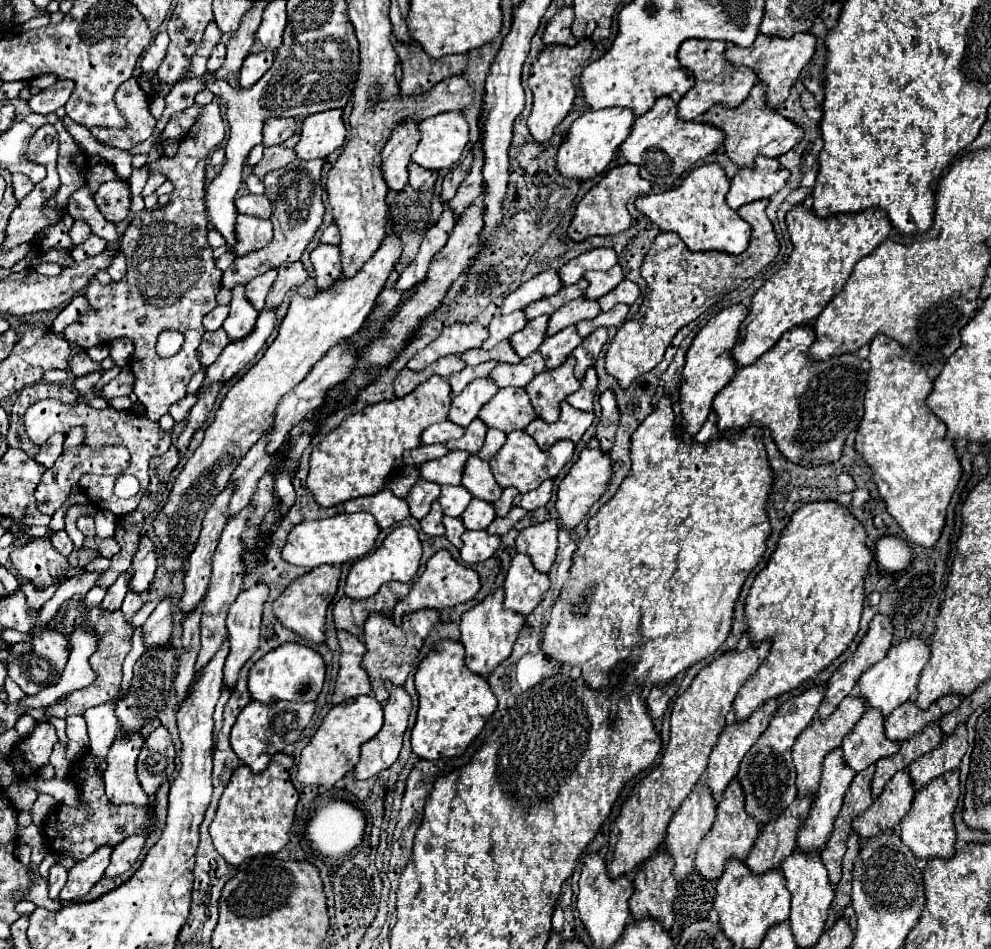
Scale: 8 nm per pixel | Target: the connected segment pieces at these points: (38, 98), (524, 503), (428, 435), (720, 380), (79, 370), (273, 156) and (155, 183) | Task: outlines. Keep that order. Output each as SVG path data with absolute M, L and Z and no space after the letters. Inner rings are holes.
M59 79L55 85L43 89L39 95L33 95L29 99L29 107L35 113L41 113L41 115L53 113L55 109L59 109L59 107L63 107L67 103L71 93L73 93L73 81Z
M547 479L547 481L545 481L543 485L539 485L537 489L529 491L529 493L525 493L525 495L517 495L513 503L515 503L517 507L523 507L523 509L527 509L527 511L533 511L533 509L537 509L537 507L543 507L543 505L551 499L551 491L553 491L553 481Z
M451 421L445 423L435 423L431 427L427 427L421 433L421 443L423 445L431 445L431 443L447 443L449 439L459 439L465 433L463 427L453 425Z
M743 303L723 309L713 319L709 319L709 323L697 333L697 337L693 339L693 343L687 351L685 369L681 375L681 415L683 415L681 423L689 435L699 433L707 415L711 413L715 395L731 381L731 377L739 369L731 351L739 339L739 327L741 327L743 319L747 317L747 313L749 313L749 309Z
M79 351L79 353L73 355L71 361L69 361L69 371L71 371L75 377L87 375L87 373L91 373L91 371L99 371L99 369L101 369L101 365L95 363L95 361L91 361L89 355L87 355L85 351Z
M295 133L293 137L289 137L289 141L283 141L281 145L273 145L273 147L265 147L263 151L263 159L253 167L253 173L257 177L263 177L267 175L269 171L275 171L275 169L283 169L287 167L291 161L295 161L295 143L299 141L299 133Z
M153 173L153 175L149 175L149 179L147 179L147 185L145 185L145 189L143 189L143 197L147 197L147 195L151 195L159 185L163 185L167 181L167 177L163 175L163 173Z

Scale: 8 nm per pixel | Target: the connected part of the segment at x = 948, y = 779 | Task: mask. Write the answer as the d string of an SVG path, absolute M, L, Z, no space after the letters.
M959 771L945 773L937 781L931 781L925 789L919 789L909 813L899 823L901 841L913 851L917 859L933 857L953 857L955 853L955 829L953 829L953 811L959 799Z

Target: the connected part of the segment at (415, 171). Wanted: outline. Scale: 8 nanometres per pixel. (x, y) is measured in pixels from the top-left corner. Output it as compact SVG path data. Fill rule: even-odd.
M409 163L409 185L411 187L427 191L427 189L433 189L435 179L437 179L437 171L423 169L423 167L417 167L415 163Z

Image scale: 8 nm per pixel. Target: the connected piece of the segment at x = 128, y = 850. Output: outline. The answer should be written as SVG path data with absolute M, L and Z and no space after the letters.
M129 837L129 841L125 839L121 845L117 845L111 853L111 865L107 867L105 877L117 877L131 869L143 851L143 843L145 837Z

